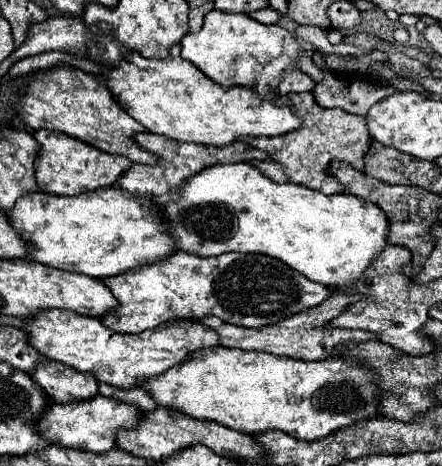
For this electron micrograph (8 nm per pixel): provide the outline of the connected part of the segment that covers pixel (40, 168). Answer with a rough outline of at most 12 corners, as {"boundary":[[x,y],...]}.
{"boundary":[[35,131],[39,191],[79,195],[115,185],[123,155]]}

